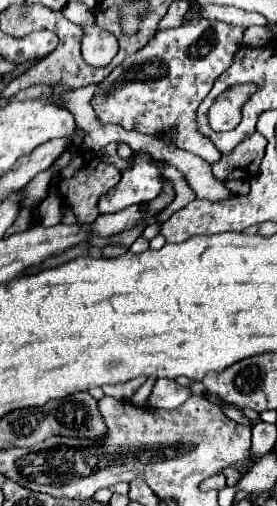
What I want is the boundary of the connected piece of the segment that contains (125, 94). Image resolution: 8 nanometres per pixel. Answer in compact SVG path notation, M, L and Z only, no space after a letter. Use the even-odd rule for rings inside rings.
M189 19L175 29L159 31L143 49L127 57L113 73L103 79L93 95L93 109L101 123L121 125L145 135L177 133L177 147L217 163L221 153L215 145L195 131L195 111L211 91L215 79L231 65L235 51L241 47L243 29L211 19Z

